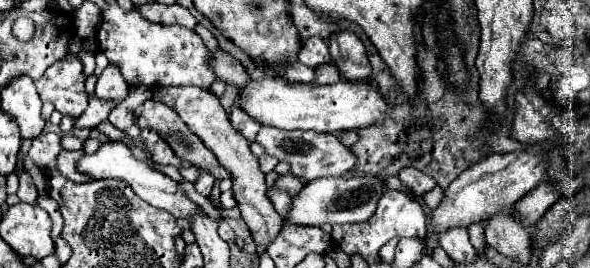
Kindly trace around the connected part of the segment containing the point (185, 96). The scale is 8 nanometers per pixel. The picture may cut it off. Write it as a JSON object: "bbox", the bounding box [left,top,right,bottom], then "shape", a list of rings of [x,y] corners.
{"bbox":[153,86,283,248],"shape":[[[197,86],[163,88],[163,90],[157,90],[153,94],[153,98],[171,106],[183,118],[183,122],[189,126],[189,130],[193,134],[197,134],[209,150],[213,150],[219,164],[223,164],[223,168],[231,174],[233,198],[237,200],[237,208],[241,210],[243,220],[249,226],[255,244],[267,248],[267,244],[271,244],[271,240],[275,240],[275,236],[279,236],[279,232],[283,230],[283,216],[277,214],[271,200],[267,198],[265,174],[259,168],[259,160],[251,154],[247,140],[243,140],[243,136],[239,136],[239,132],[235,132],[231,128],[231,122],[227,118],[225,108],[219,102],[219,98],[211,90],[203,90]]]}

